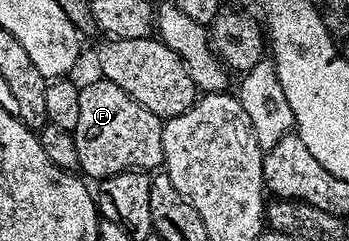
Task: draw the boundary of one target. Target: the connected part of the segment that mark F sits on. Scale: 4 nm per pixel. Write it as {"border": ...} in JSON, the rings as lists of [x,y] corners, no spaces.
{"border":[[[96,80],[90,86],[87,84],[81,86],[81,95],[79,96],[79,124],[73,129],[73,139],[75,146],[79,148],[79,170],[86,179],[100,180],[109,178],[113,174],[118,174],[124,170],[140,170],[142,172],[153,172],[163,163],[163,122],[162,119],[155,116],[155,112],[147,112],[147,108],[143,108],[143,104],[139,104],[130,94],[123,92],[123,88],[119,88],[119,84],[111,84],[104,80]]]}

